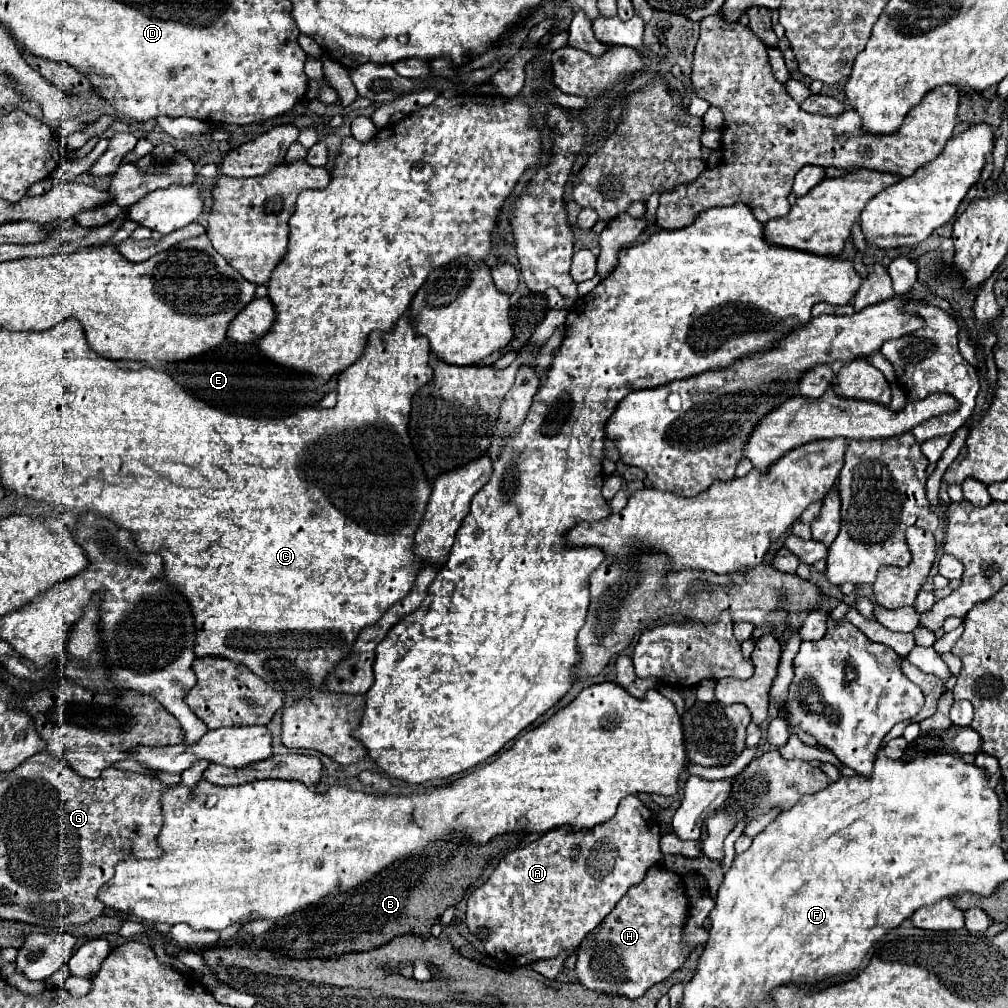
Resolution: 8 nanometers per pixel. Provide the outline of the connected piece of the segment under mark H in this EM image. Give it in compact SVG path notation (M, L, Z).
M662 864L652 866L646 872L646 878L624 894L624 898L616 904L612 914L604 918L598 924L598 928L592 930L582 940L576 952L576 956L580 954L576 960L576 968L574 968L576 980L588 990L626 996L626 998L640 998L648 988L666 980L688 958L688 950L680 948L684 916L686 916L686 894L684 894L682 876L678 876L672 870L666 870Z

